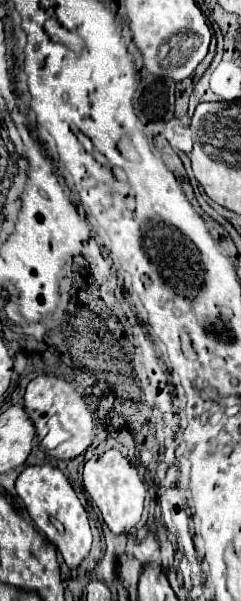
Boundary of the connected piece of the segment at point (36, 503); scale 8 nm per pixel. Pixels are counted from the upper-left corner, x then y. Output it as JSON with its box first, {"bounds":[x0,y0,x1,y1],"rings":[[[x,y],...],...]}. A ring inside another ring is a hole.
{"bounds":[16,464,92,568],"rings":[[[50,464],[28,466],[22,470],[22,474],[16,480],[16,492],[24,500],[26,510],[35,527],[60,550],[68,568],[76,568],[90,552],[92,532],[90,532],[90,524],[88,524],[88,514],[86,514],[84,506],[80,504],[74,488],[66,480],[66,476]],[[50,516],[54,516],[58,522],[62,522],[62,526],[64,526],[62,534],[50,522]]]}

